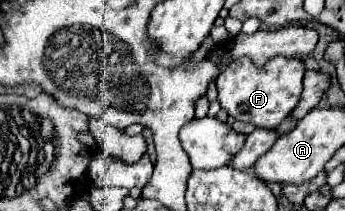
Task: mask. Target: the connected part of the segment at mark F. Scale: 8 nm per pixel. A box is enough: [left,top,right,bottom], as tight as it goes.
[216,55,306,129]

